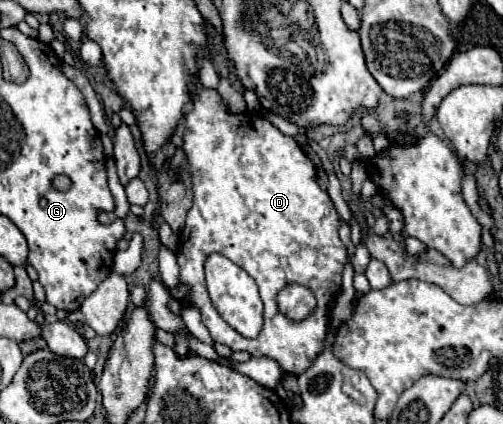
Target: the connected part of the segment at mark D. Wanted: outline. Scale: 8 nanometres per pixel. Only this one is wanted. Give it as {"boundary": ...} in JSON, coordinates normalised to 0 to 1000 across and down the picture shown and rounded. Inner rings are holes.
{"boundary":[[[402,210],[390,233],[382,262],[370,271],[366,290],[366,361],[378,384],[378,413],[386,436],[386,479],[374,498],[370,531],[358,545],[358,587],[354,587],[354,625],[358,625],[358,663],[354,672],[378,677],[370,715],[390,724],[402,743],[402,762],[417,781],[429,809],[453,814],[461,828],[493,828],[501,842],[541,842],[557,856],[565,880],[596,884],[604,880],[620,851],[644,828],[644,800],[652,776],[652,738],[664,700],[680,672],[680,634],[688,625],[688,583],[672,559],[676,512],[648,446],[632,436],[624,384],[604,366],[592,337],[557,314],[533,281],[517,267],[461,267],[453,248],[437,229],[429,210]],[[437,597],[453,606],[461,620],[477,625],[513,672],[517,700],[525,710],[525,771],[513,795],[493,800],[465,781],[427,731],[408,663],[406,616],[414,601]],[[573,667],[612,677],[628,700],[624,738],[616,738],[600,757],[581,757],[557,738],[549,696]]]}

